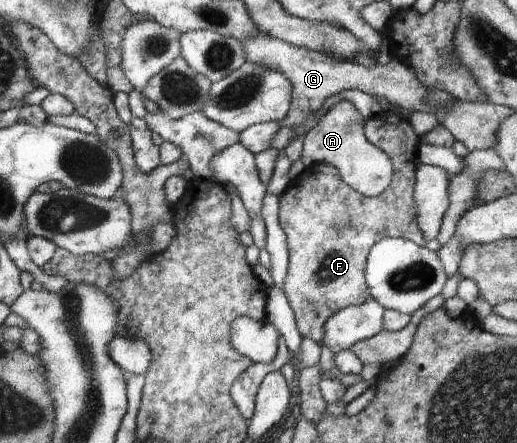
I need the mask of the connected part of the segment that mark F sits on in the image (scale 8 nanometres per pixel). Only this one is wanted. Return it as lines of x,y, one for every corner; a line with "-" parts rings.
402,115
399,117
385,117
385,119
383,119
383,117
373,116
372,118
365,119
365,123
363,123
361,128
365,131
364,134
367,141
369,141
371,145
377,147
377,149
383,151
392,163
393,175
391,185
389,185
381,195
367,197
366,195
357,193
357,191
351,189
351,187
341,179
341,176
337,175
335,167
331,167
331,165
323,165
323,169
333,169
333,171
331,171
331,173
329,173
328,170
321,171
321,167
319,167
319,172
317,173
301,173
290,182
287,191
279,197
279,225
281,225
281,229
285,232
287,247
289,248
289,253
287,255
290,257
287,275
282,283
283,291
285,297
289,300
289,305
293,308
297,329
299,330
301,337
312,339
319,344
321,344
321,339
323,339
323,327
325,321
327,321
331,315
341,311
343,308
361,305
370,298
369,287
367,287
367,280
365,279
365,267
367,265
369,252
378,241
385,238
403,238
408,239
421,247
425,247
428,242
421,229
419,229
419,225
417,225
417,207
415,207
415,201
413,201
413,187
415,187
416,184
415,169
417,169
417,150
418,146
421,144
419,141
419,135
413,131
411,124

